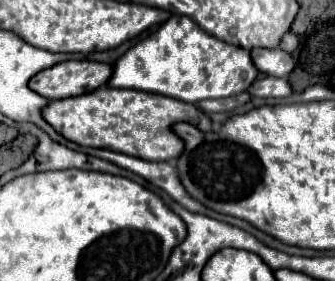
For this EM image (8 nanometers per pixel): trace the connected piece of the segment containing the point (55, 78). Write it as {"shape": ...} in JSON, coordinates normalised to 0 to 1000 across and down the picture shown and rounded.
{"shape":[[[206,214],[104,263],[87,292],[87,313],[140,356],[188,356],[313,306],[331,278],[331,256],[337,235],[307,221]]]}

